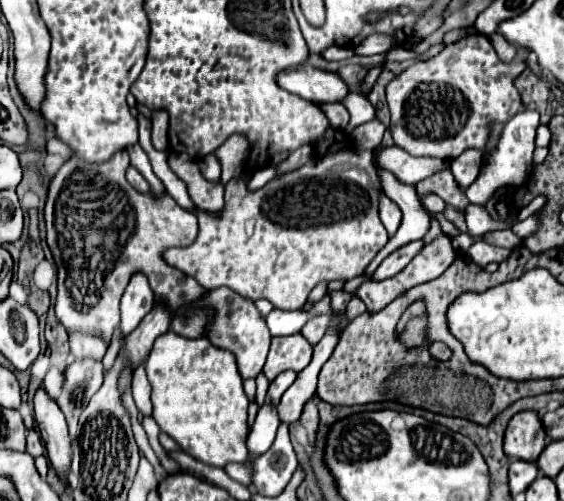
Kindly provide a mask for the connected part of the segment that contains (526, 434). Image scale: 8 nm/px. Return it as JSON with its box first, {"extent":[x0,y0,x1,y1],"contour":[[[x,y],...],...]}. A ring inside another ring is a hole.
{"extent":[505,411,547,461],"contour":[[[535,411],[517,413],[505,433],[505,453],[511,459],[537,461],[547,445],[547,433]]]}

